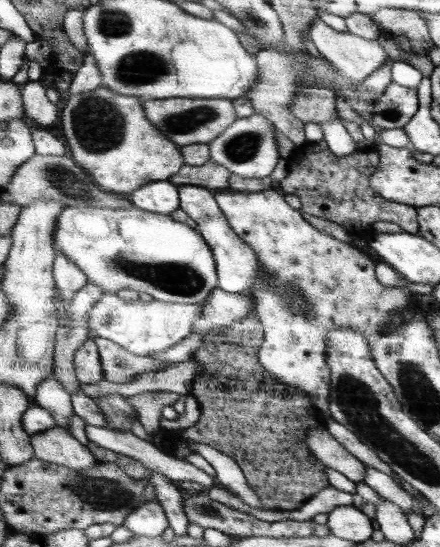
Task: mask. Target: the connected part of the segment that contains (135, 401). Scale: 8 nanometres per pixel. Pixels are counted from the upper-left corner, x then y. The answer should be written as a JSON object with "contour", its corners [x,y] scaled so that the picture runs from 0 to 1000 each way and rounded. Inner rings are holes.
{"contour":[[[343,715],[314,724],[291,724],[289,729],[311,753],[318,775],[350,795],[364,786],[361,768],[368,748],[375,742],[393,742],[409,729],[420,731],[423,724],[393,717]]]}

